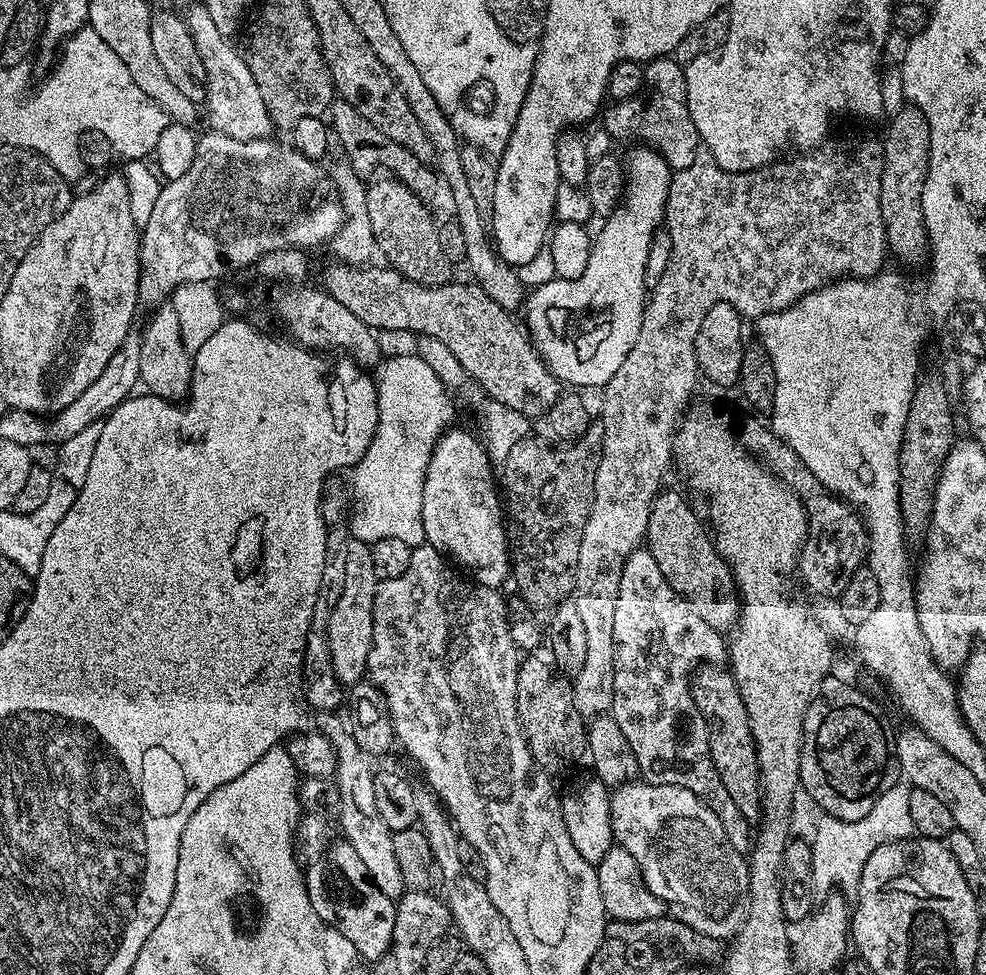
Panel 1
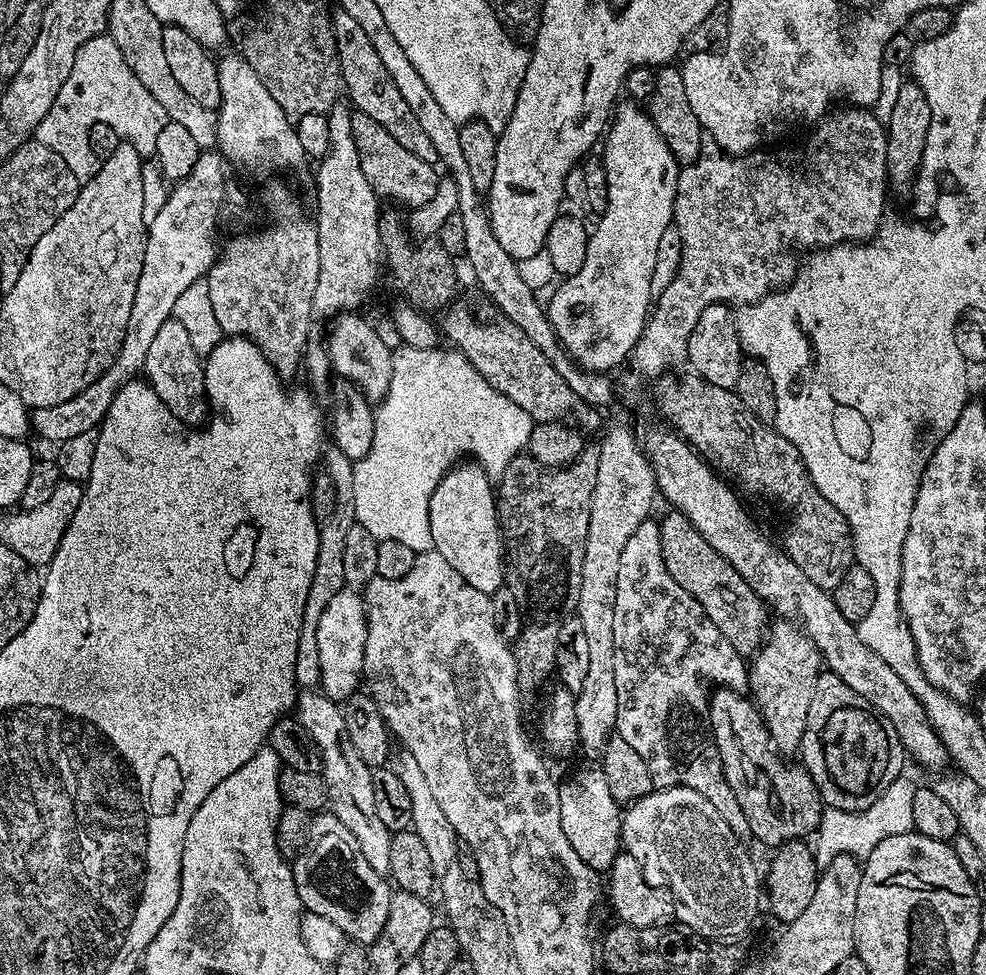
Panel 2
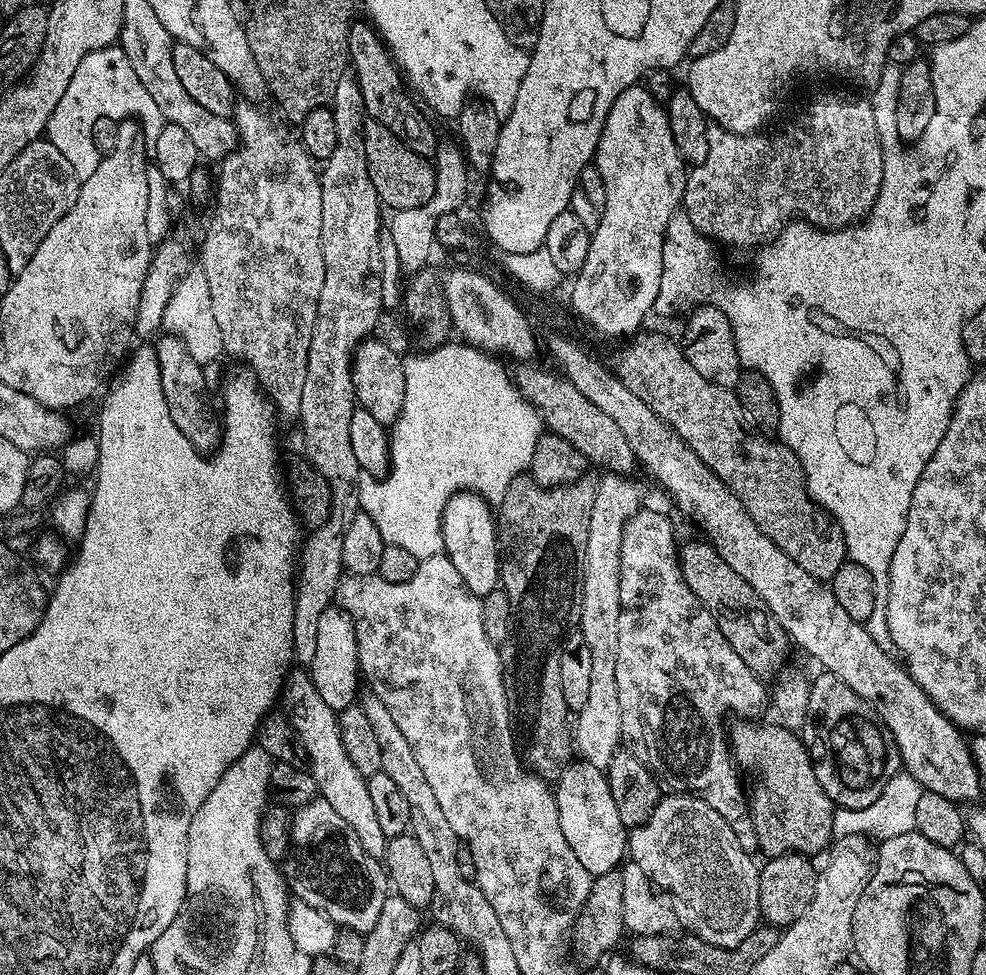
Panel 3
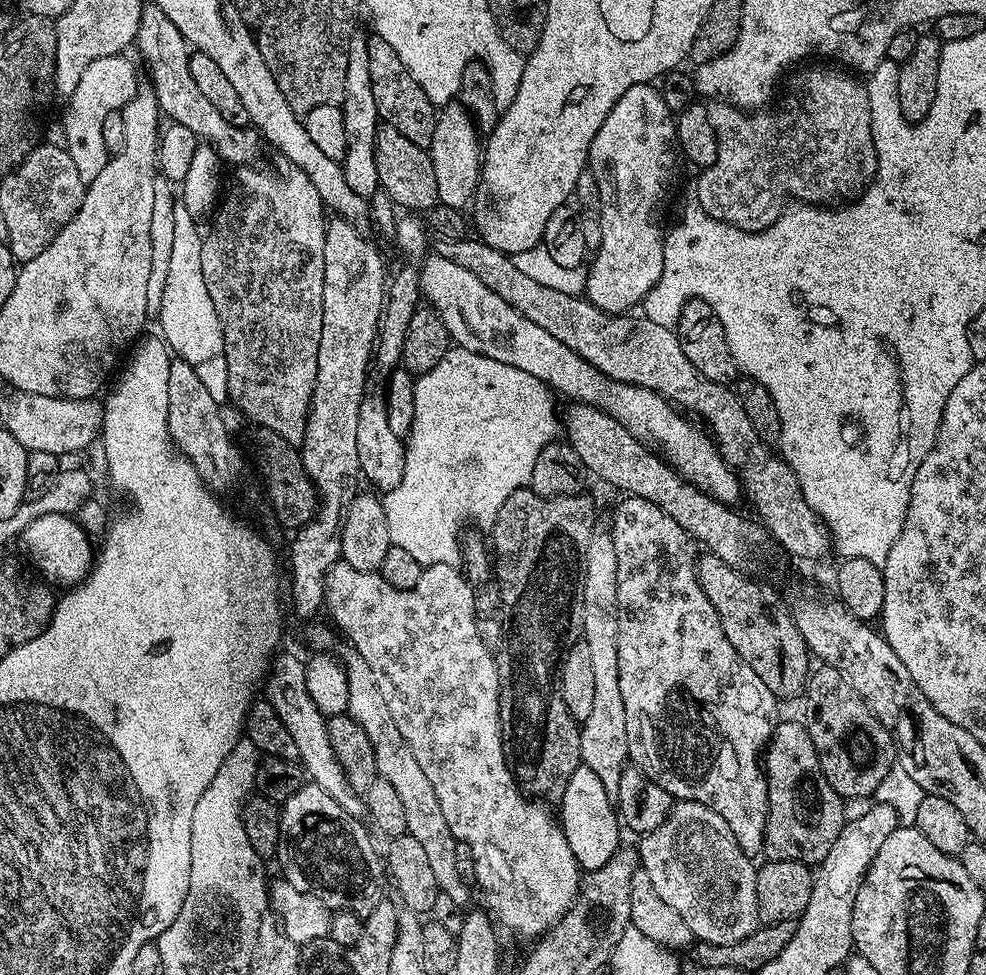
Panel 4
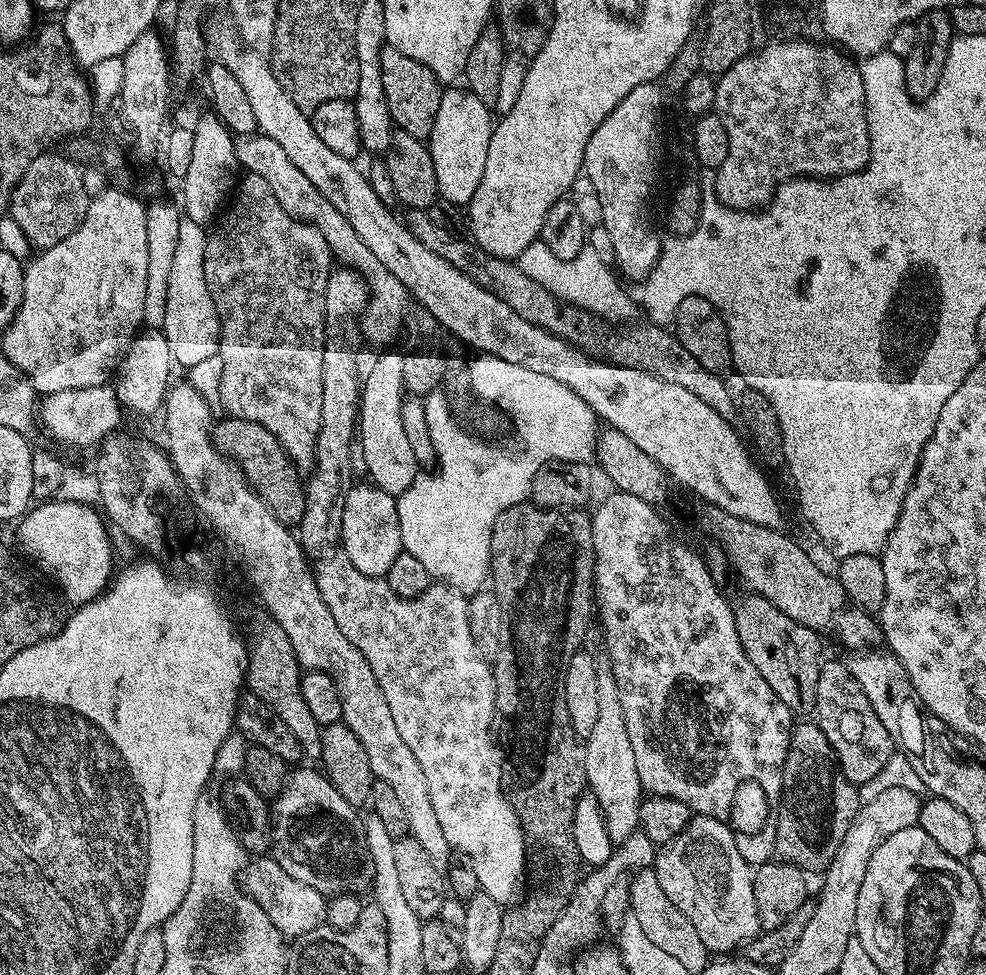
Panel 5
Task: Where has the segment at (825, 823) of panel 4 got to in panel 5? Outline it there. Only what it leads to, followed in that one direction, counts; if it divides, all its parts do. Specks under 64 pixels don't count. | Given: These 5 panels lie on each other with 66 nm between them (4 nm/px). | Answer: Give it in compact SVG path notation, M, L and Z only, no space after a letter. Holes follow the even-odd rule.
M814 726L793 727L784 763L784 792L780 795L780 813L776 819L775 855L783 863L798 866L806 874L823 873L830 866L830 862L834 862L834 854L838 854L838 846L842 846L846 830L850 830L861 803L857 785L851 784L840 771L826 734L822 734Z

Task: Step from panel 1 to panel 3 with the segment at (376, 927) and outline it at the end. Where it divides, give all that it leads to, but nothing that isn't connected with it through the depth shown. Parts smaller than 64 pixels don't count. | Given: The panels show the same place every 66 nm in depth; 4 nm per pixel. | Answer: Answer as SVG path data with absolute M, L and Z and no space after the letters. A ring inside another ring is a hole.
M317 798L291 813L291 843L286 864L292 867L286 872L291 895L306 902L306 906L314 906L314 910L322 910L326 918L334 921L337 929L350 928L366 934L374 926L374 922L378 922L378 914L382 914L382 906L390 895L388 874L377 857L362 850L358 834L354 834L349 823L335 812L330 802Z

